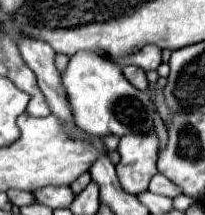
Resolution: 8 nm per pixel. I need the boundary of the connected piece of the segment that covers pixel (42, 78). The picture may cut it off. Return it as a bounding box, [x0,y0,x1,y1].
[18,37,72,123]

